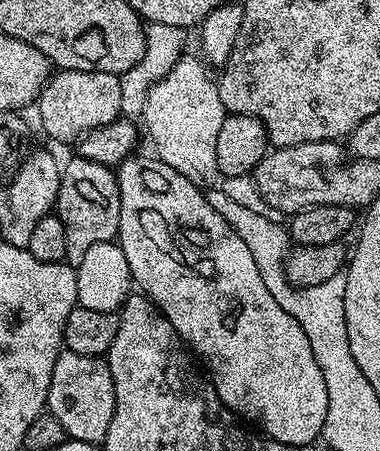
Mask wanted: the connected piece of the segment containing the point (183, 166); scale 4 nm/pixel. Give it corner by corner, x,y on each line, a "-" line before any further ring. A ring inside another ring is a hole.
180,58
150,89
142,114
142,127
147,138
148,135
152,138
155,158
170,165
174,173
182,173
182,177
196,187
208,189
221,178
218,169
218,132
222,130
226,112
217,80
208,76
209,68
197,59

